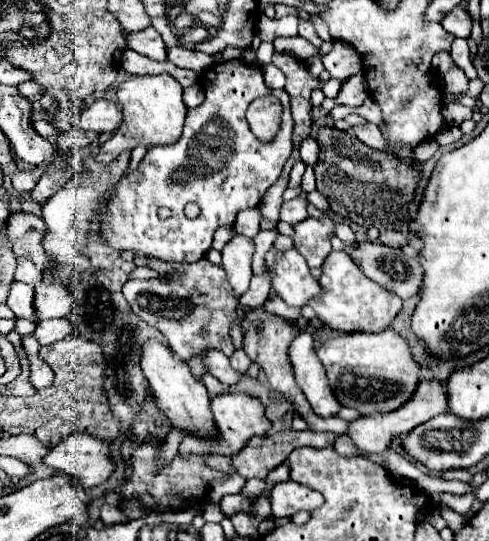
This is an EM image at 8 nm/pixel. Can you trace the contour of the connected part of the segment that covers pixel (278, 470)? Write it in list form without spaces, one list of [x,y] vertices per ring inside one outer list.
[[[283,463],[283,465],[279,465],[279,467],[275,467],[269,475],[267,475],[267,489],[271,489],[273,485],[277,485],[279,481],[287,481],[289,479],[289,467]]]

